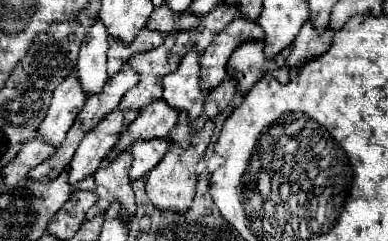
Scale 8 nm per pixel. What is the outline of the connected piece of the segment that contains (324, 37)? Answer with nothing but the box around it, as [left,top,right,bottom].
[285,19,335,67]

